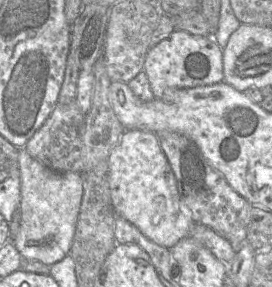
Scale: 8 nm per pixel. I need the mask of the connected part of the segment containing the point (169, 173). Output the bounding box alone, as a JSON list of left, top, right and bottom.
[107,129,196,249]

